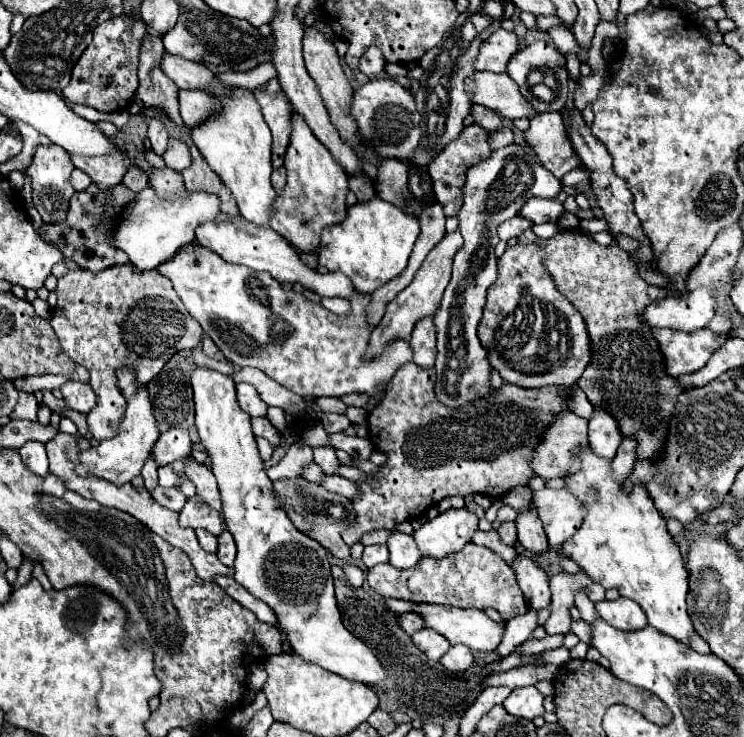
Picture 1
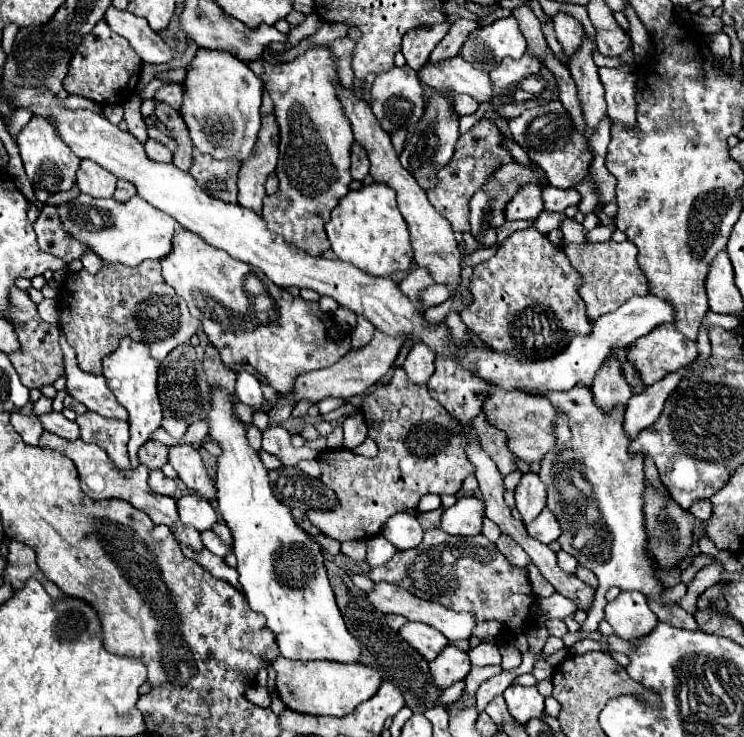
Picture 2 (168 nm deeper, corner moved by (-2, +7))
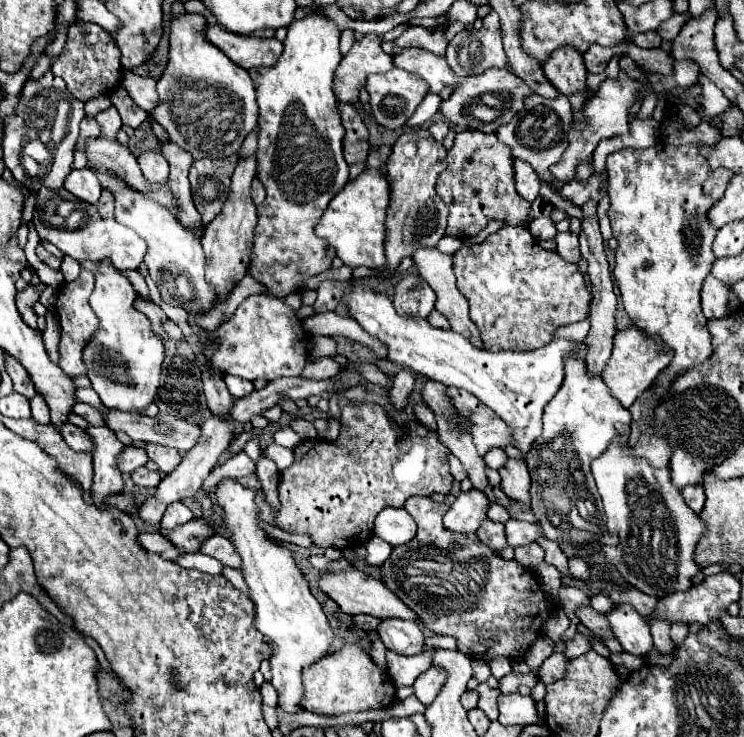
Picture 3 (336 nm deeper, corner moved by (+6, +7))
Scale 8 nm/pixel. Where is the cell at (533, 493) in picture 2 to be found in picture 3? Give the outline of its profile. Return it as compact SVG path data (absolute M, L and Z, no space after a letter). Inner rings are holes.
M508 459L508 463L500 469L500 477L502 477L500 487L510 499L526 505L530 503L530 475L524 461Z

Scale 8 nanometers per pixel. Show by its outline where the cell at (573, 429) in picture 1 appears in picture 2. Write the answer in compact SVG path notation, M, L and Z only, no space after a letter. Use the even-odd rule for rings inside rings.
M492 387L486 391L486 401L482 409L486 413L486 421L494 423L496 429L502 429L506 433L508 449L526 463L534 463L534 461L540 463L540 459L556 443L552 423L558 417L558 413L546 397L534 397L522 391L504 391L500 387Z

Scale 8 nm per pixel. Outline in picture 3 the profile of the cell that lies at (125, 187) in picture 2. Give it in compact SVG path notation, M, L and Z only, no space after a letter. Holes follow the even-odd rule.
M102 189L102 197L100 201L96 203L98 207L98 213L108 219L108 217L114 217L114 195L108 191L108 189Z

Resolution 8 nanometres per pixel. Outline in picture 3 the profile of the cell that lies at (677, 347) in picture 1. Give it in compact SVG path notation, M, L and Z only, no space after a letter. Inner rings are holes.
M630 327L630 329L624 329L622 333L618 333L618 337L614 337L610 365L606 365L606 377L602 377L602 379L610 387L614 397L618 397L618 401L628 409L636 401L636 397L654 383L654 379L660 375L660 371L666 369L670 359L672 359L672 351L664 349L664 343L660 337L652 337L652 335L644 333L642 329Z

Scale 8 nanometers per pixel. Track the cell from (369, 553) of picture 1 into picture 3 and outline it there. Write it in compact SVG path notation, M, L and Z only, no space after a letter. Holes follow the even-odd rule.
M372 535L370 541L366 543L366 557L364 557L364 561L368 565L372 565L372 567L380 567L388 559L390 553L392 553L392 547L386 541L382 541L380 537Z

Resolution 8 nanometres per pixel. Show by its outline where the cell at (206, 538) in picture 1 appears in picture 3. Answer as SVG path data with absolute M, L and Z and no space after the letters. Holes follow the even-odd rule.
M214 535L210 539L206 539L200 547L200 551L204 555L210 555L214 559L218 559L222 565L228 565L228 567L240 567L240 561L238 561L238 553L234 549L234 545L230 545L230 541L222 535Z

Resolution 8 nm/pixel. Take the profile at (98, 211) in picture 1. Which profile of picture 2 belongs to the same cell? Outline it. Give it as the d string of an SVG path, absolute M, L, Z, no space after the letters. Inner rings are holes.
M46 205L42 209L40 217L34 223L34 231L38 235L38 245L42 247L42 251L60 257L64 263L80 259L80 255L86 251L86 245L76 239L70 239L70 235L64 231L56 207Z

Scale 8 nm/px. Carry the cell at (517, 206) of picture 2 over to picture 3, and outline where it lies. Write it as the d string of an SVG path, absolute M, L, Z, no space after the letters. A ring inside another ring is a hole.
M520 159L514 161L514 171L516 171L514 179L516 179L516 191L518 191L518 195L524 201L532 203L538 197L538 189L540 189L538 175L534 173L534 169L528 163L524 163Z

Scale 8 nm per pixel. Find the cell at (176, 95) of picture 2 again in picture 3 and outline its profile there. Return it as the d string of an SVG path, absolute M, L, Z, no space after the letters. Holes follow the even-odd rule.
M126 71L122 79L122 87L130 93L132 101L142 107L144 111L152 111L158 105L158 91L156 91L156 81L152 77L138 77L136 73Z

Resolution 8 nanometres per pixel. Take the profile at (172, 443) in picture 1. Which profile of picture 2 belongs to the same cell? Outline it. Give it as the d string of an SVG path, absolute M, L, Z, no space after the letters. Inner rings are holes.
M148 441L146 445L142 445L142 449L138 449L138 461L148 469L160 469L168 461L168 447Z

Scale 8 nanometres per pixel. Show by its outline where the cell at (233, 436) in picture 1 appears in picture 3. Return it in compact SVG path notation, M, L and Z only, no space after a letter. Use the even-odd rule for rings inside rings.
M224 477L216 485L216 501L224 513L224 523L230 531L230 541L242 559L242 575L248 585L248 597L254 603L254 627L268 639L274 649L270 657L272 685L278 691L278 707L286 713L300 711L302 681L300 671L316 659L330 653L334 643L334 629L330 627L322 605L310 591L304 573L298 569L294 553L272 539L260 527L260 509L254 501L254 491L240 485L232 477Z

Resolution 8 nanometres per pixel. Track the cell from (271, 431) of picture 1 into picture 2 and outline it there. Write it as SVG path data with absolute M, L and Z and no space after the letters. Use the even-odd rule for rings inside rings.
M272 425L270 429L266 429L262 433L262 449L274 457L278 457L282 461L284 467L296 465L298 459L316 459L316 451L312 451L310 447L292 447L290 443L290 433L284 427Z

